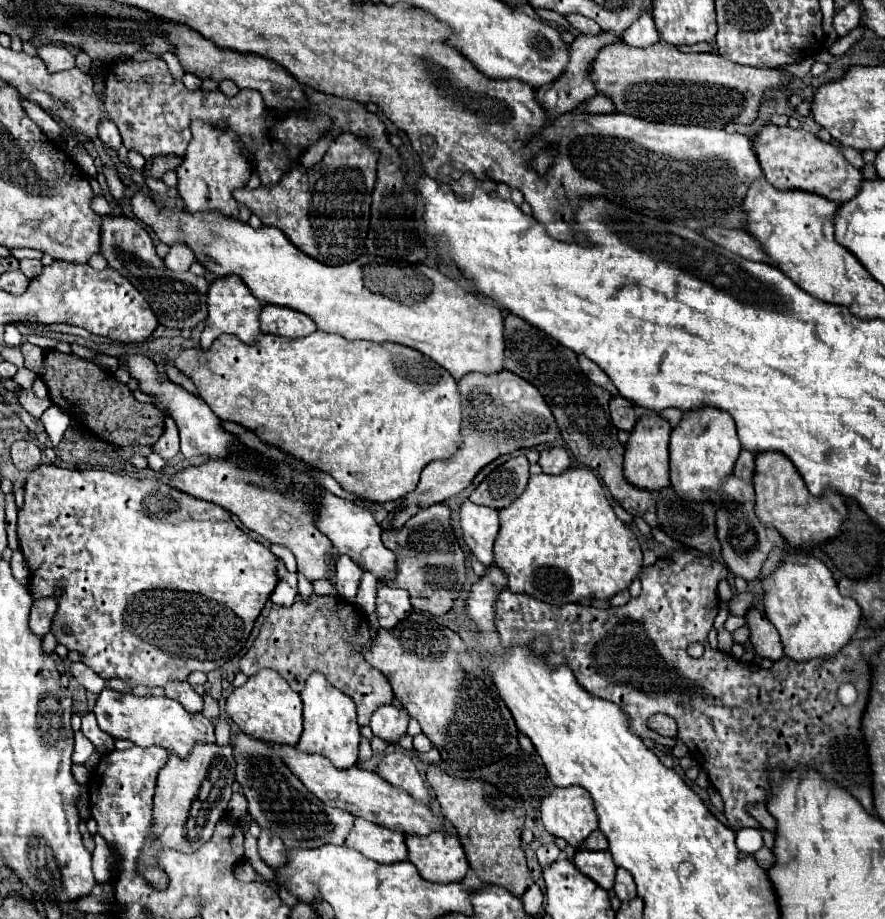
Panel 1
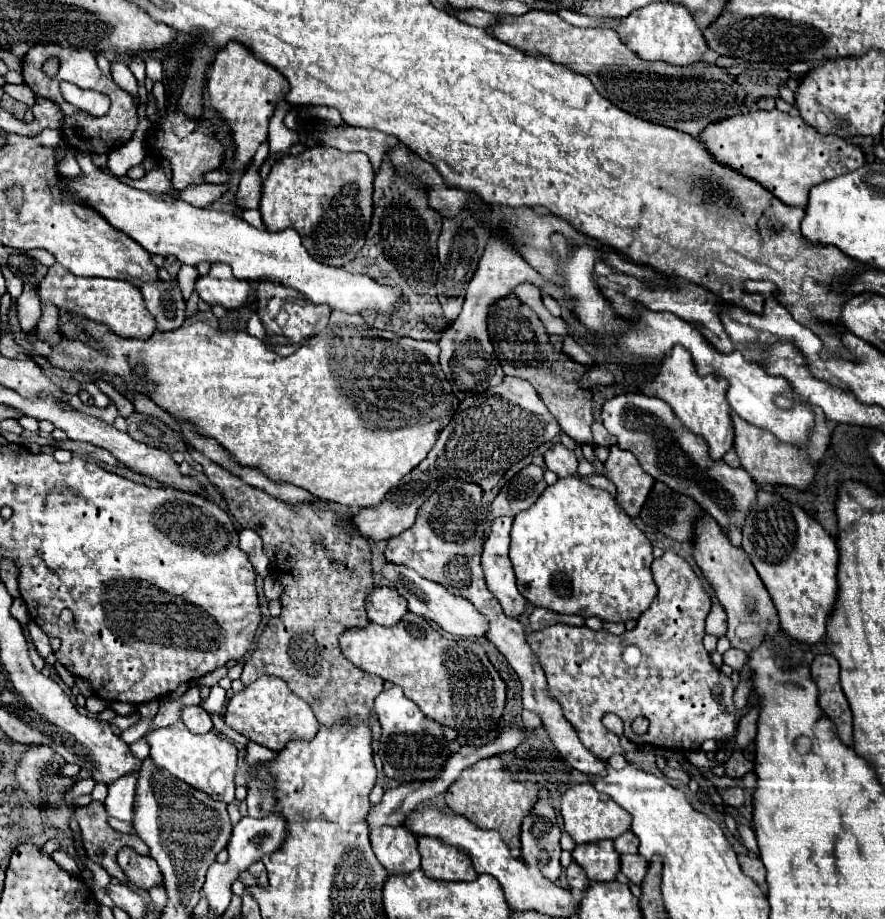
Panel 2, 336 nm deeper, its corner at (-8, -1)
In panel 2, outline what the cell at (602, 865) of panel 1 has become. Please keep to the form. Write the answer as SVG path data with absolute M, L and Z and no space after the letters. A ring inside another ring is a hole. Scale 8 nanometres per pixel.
M612 841L582 843L576 845L572 857L586 871L590 881L612 881L620 871L620 855L614 849Z

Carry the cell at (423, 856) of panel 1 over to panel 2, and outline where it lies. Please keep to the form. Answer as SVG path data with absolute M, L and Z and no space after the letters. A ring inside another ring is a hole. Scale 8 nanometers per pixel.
M420 837L418 849L422 857L422 871L432 879L474 881L478 877L468 855L452 845L442 843L440 839Z

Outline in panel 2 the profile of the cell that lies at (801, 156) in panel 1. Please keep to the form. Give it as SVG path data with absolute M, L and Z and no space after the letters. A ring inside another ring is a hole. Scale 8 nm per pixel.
M756 109L756 111L750 111L746 115L734 115L734 117L722 119L718 123L712 123L712 127L708 125L698 135L698 139L704 143L706 151L712 155L712 159L716 159L720 165L732 167L740 175L754 179L764 189L768 189L772 195L776 195L782 203L796 205L796 207L806 207L808 193L814 185L828 181L828 179L834 179L838 175L850 173L850 171L864 165L864 153L856 145L852 145L846 139L836 137L836 135L822 135L814 127L804 123L804 119L800 115L782 113L778 109L774 109L774 111Z

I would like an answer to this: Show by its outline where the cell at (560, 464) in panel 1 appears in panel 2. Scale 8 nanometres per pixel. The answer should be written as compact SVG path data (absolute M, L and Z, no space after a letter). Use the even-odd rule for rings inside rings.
M562 443L552 445L546 453L544 453L544 461L546 461L546 469L554 471L558 477L570 477L576 475L576 455L574 451L566 449Z

